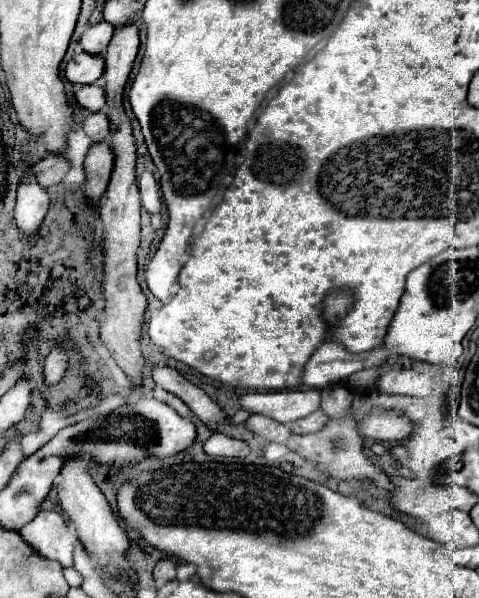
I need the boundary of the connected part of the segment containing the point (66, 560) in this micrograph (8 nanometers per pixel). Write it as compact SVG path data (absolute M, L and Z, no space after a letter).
M39 511L37 517L31 523L31 531L21 531L19 529L19 535L43 557L47 559L55 559L59 561L63 567L71 567L73 565L73 547L75 547L75 541L77 541L77 535L75 531L71 531L71 527L63 521L63 517L55 511Z

